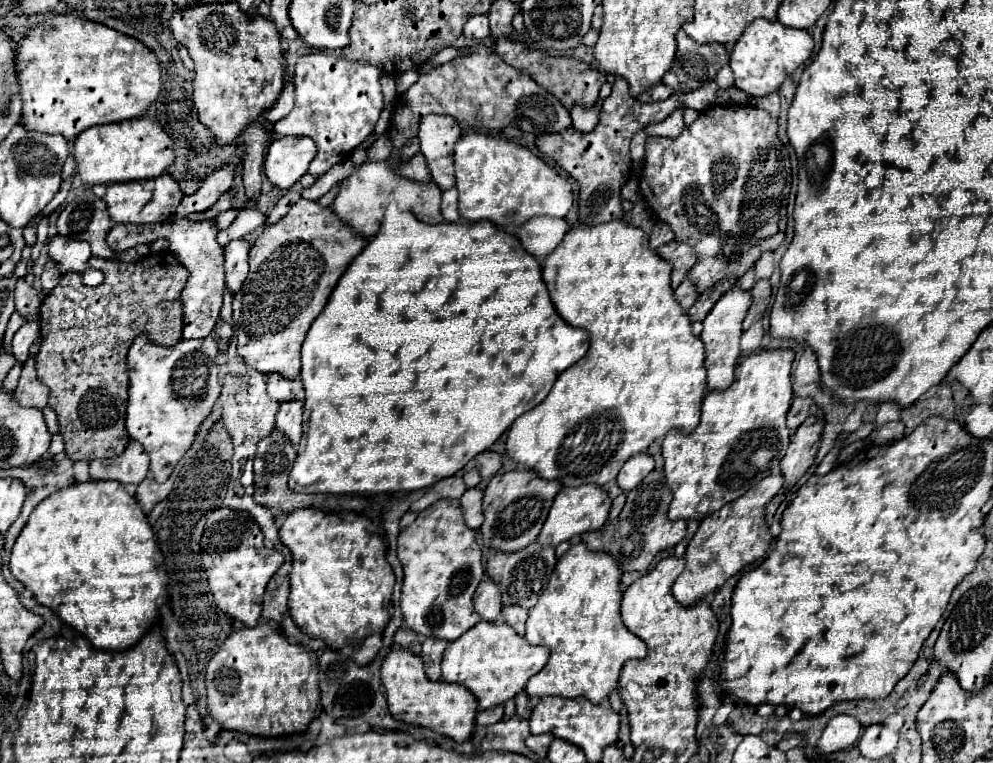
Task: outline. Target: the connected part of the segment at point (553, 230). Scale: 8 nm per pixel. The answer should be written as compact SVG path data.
M538 217L530 219L526 227L518 229L518 239L530 255L534 255L538 261L544 261L558 247L558 243L562 243L566 233L568 233L566 219Z

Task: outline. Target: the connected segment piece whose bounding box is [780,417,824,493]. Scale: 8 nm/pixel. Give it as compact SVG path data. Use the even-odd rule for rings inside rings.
M808 417L798 431L792 435L788 451L780 463L780 471L784 477L784 491L786 493L792 483L796 483L814 463L814 455L818 451L818 435L822 433L824 421L816 417Z

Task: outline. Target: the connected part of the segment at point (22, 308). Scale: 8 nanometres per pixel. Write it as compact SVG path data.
M18 279L18 281L16 281L14 295L16 295L16 311L22 313L28 321L38 319L38 317L34 317L34 313L36 313L38 307L40 307L40 301L38 301L38 297L36 297L36 289L30 287L30 285L26 285L24 279Z

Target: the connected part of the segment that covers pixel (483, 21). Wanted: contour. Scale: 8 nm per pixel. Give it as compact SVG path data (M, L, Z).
M474 15L472 19L468 19L468 23L464 27L464 35L474 37L474 39L486 39L490 35L488 17L486 15Z

